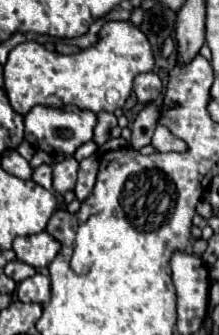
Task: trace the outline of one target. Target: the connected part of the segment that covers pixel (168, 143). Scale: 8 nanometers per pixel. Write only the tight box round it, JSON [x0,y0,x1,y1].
[151,126,187,152]

